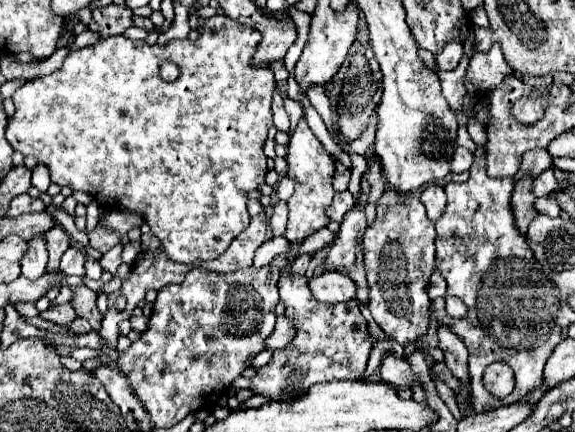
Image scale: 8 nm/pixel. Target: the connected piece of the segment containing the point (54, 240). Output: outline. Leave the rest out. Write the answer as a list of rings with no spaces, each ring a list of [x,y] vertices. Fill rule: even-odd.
[[[54,226],[52,230],[48,230],[48,234],[44,234],[46,238],[46,248],[48,248],[48,254],[50,254],[50,260],[48,260],[48,272],[56,272],[60,270],[60,256],[64,254],[64,250],[70,246],[70,238],[68,234],[64,232],[62,226]]]

